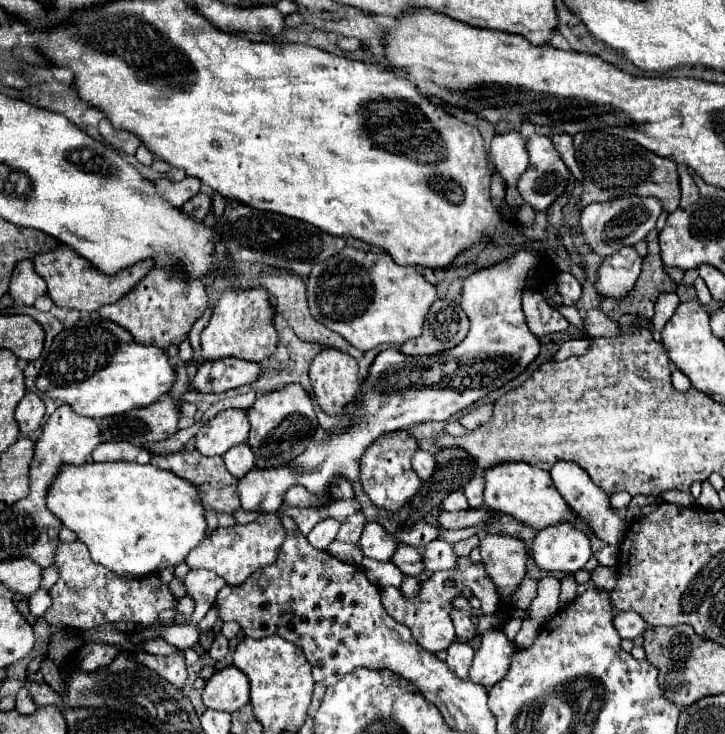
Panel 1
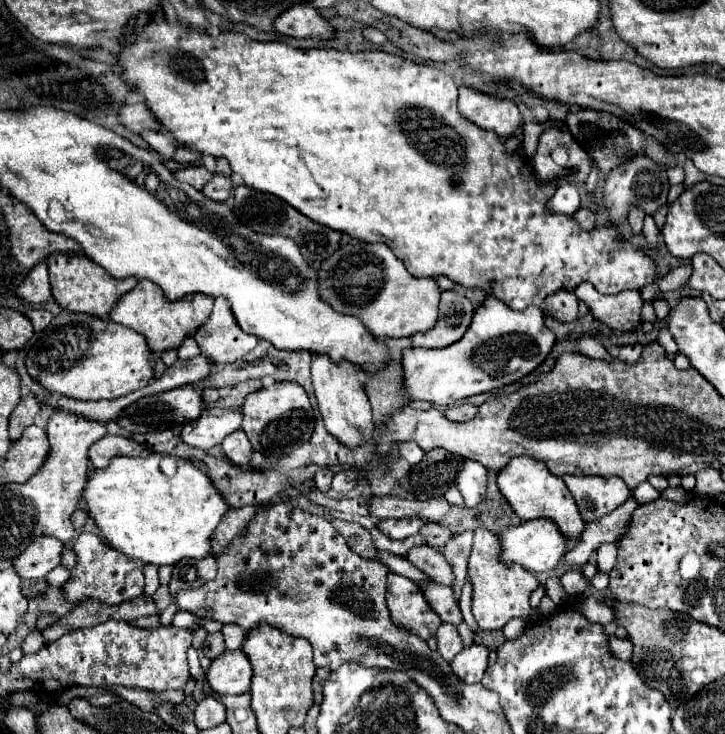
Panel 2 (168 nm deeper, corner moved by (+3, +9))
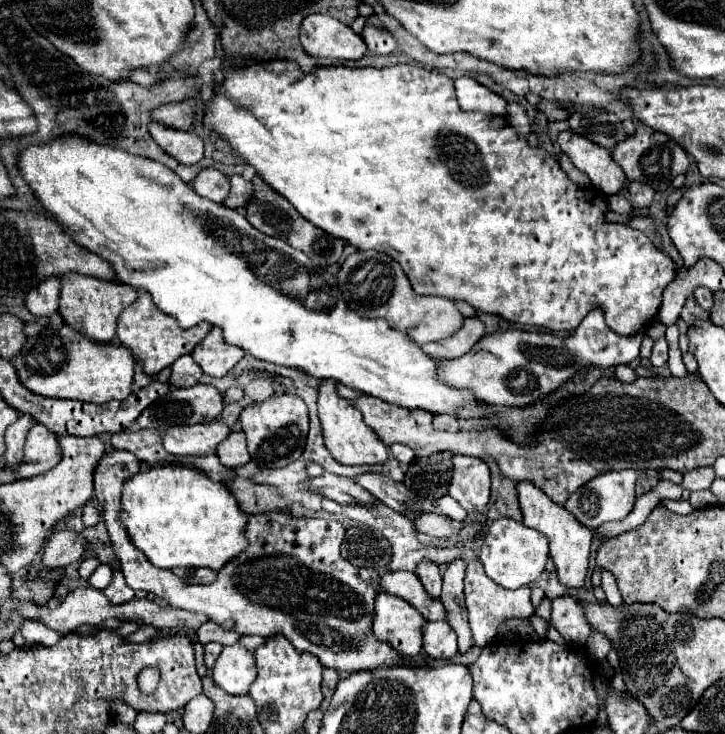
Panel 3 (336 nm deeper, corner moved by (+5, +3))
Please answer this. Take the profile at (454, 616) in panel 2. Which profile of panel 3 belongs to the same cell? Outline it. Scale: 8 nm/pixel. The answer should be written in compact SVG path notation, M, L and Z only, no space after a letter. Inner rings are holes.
M386 572L380 576L378 592L386 592L392 596L398 596L412 604L426 620L444 620L446 612L442 610L440 600L432 600L426 590L422 588L422 582L414 572Z

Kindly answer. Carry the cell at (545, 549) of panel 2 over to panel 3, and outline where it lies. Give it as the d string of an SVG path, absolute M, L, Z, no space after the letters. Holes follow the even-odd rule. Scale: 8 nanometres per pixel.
M500 518L490 524L478 558L480 558L488 578L492 578L502 588L516 590L516 588L532 584L544 572L546 562L548 562L548 540L546 540L546 536L524 526L522 522L516 522L510 518Z

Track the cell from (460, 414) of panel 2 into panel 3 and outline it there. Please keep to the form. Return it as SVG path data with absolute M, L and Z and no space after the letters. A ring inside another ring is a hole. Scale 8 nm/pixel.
M444 414L444 416L434 416L432 424L434 424L434 428L446 430L446 432L458 432L458 418L448 416L448 414Z

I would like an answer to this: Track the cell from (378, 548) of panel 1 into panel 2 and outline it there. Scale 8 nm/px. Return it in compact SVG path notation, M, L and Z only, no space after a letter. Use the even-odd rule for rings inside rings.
M390 518L390 520L380 520L378 530L392 540L400 540L400 538L408 538L408 536L416 534L422 524L424 522L418 518L404 518L404 520Z

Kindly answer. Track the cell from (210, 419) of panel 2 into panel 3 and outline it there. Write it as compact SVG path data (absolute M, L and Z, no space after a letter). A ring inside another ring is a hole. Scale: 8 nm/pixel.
M222 420L194 426L174 426L162 436L162 446L174 456L216 454L216 446L230 434Z

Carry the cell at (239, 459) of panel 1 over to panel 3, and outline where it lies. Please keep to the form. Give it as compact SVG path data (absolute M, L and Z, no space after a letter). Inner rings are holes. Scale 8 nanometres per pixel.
M234 430L230 432L230 436L226 436L226 440L222 440L218 444L216 450L220 462L226 468L238 468L250 462L250 454L246 450L246 440L244 440L244 432L242 430Z

